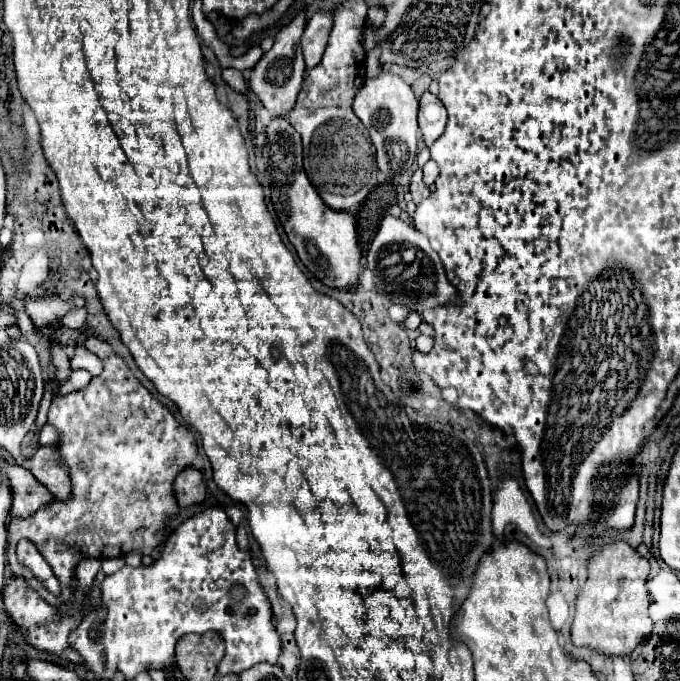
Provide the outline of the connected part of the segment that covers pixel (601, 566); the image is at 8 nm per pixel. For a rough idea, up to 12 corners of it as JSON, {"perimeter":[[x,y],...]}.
{"perimeter":[[600,547],[572,643],[626,657],[652,633],[648,559]]}

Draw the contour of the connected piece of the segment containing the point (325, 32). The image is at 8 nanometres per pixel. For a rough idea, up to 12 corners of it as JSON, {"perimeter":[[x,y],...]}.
{"perimeter":[[314,13],[302,37],[306,67],[320,63],[332,13]]}

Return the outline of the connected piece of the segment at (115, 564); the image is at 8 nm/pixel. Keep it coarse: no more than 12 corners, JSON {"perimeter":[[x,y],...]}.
{"perimeter":[[124,557],[104,559],[102,571],[106,575],[114,575],[126,563]]}

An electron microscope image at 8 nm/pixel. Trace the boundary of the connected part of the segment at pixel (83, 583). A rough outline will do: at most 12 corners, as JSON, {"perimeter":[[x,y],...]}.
{"perimeter":[[80,559],[76,567],[80,589],[92,585],[100,559]]}

